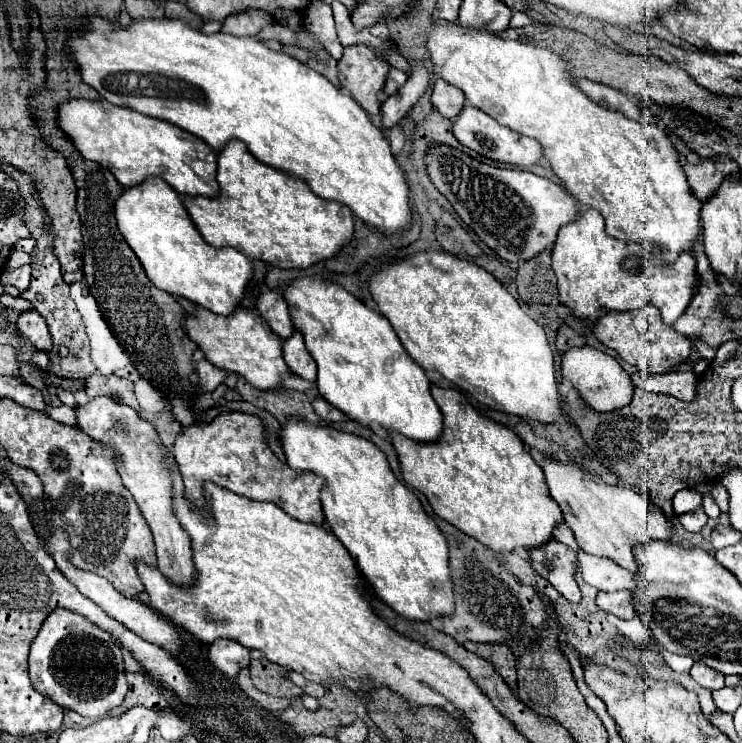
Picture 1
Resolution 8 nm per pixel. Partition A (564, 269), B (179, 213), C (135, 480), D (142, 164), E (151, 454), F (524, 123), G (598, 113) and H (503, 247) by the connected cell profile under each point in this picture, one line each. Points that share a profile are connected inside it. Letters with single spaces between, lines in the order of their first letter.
A
B
C E
D
F G
H

